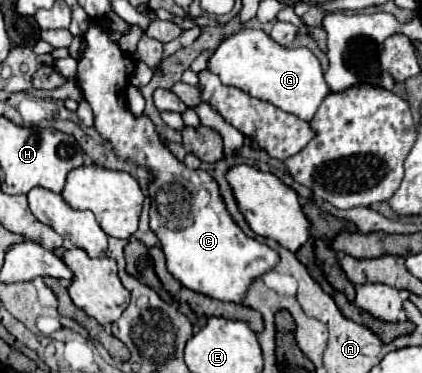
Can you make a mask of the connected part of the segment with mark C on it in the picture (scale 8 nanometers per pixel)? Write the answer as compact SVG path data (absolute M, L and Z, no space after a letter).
M91 22L89 30L85 32L85 42L87 50L79 60L79 74L77 74L77 84L81 86L85 100L89 102L93 114L95 114L95 130L101 134L101 138L109 140L113 146L115 156L125 158L137 166L149 168L153 180L149 182L149 198L151 198L151 230L157 234L161 240L161 248L167 258L167 268L169 272L189 290L205 294L209 298L217 298L223 302L235 302L241 304L249 286L269 270L273 270L279 262L279 254L271 250L267 244L257 242L255 238L249 238L237 222L231 218L227 212L227 206L221 198L219 184L205 172L205 170L191 170L183 162L179 162L165 144L161 144L159 134L153 126L153 122L147 116L135 118L131 110L127 108L125 92L121 88L127 88L129 84L129 72L135 70L135 64L127 54L121 52L117 44L109 40L109 34L99 22Z

